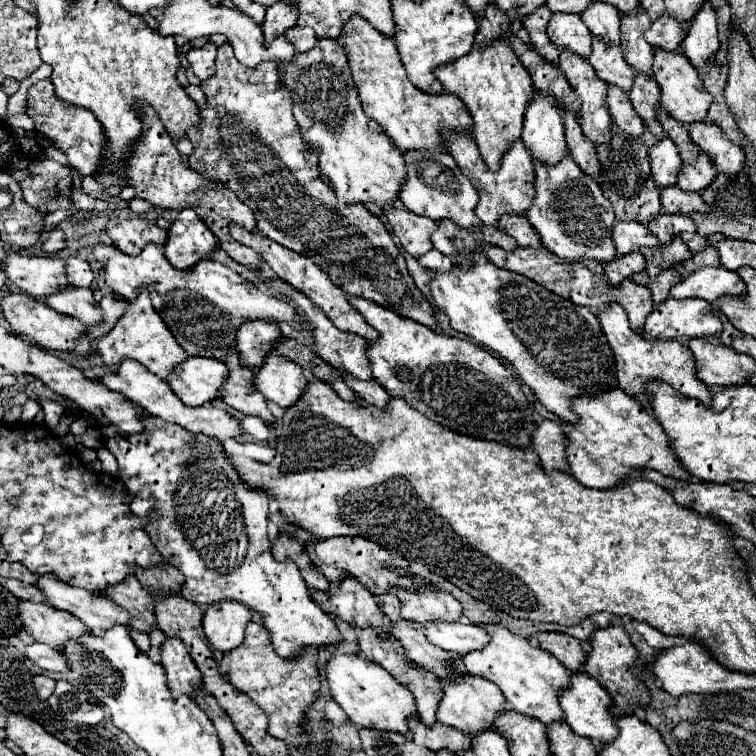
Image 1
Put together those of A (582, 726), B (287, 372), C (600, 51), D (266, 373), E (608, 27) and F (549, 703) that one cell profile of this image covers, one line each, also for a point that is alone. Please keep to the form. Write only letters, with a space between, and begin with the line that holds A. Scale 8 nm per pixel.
A
B D
C
E
F

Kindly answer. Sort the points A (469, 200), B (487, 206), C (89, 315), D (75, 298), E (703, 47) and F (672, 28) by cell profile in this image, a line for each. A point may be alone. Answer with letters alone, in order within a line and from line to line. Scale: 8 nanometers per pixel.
A
B
C D
E
F

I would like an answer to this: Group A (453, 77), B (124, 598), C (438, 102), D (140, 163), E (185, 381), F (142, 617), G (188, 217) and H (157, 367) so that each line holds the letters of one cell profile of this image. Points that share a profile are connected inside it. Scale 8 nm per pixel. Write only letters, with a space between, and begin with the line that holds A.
A
B F
C
D
E
G
H

